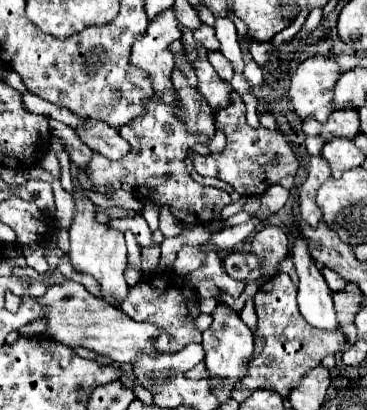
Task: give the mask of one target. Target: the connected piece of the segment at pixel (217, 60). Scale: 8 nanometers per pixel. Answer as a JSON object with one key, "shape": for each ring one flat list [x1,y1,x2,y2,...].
{"shape":[[214,51,214,53,208,53,210,57,210,63,212,67,216,69,216,73,224,79,224,81,230,81,232,75,234,75,234,69,232,69,232,63,220,53,220,51]]}

